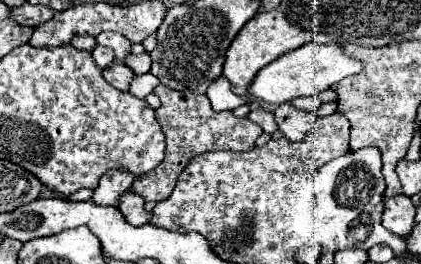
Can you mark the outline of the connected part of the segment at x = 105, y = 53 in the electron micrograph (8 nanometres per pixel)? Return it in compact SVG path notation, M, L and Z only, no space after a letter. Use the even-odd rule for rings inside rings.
M97 45L91 53L93 53L95 63L97 63L101 69L109 67L109 65L115 61L115 57L113 57L113 49L109 49L109 47L101 47L101 45Z

